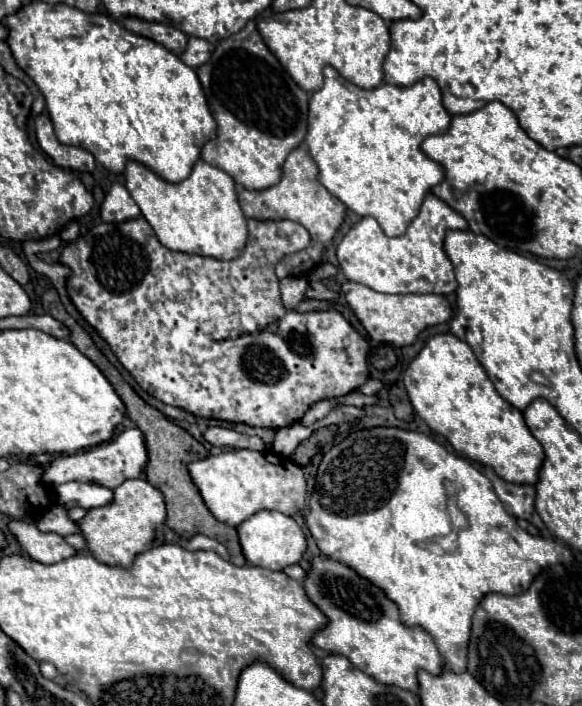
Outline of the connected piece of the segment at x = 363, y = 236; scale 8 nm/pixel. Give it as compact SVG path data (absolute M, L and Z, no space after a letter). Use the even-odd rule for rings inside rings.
M429 193L419 215L401 237L387 237L373 217L363 217L337 247L339 265L349 281L367 285L379 293L437 293L449 295L457 289L453 265L443 249L447 229L467 231L467 221L443 199Z

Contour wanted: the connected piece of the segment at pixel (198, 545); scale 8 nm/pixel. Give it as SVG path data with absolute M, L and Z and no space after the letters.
M195 535L193 539L187 541L185 547L187 547L189 551L215 551L215 553L221 555L223 559L229 559L227 549L225 549L217 539L211 539L211 537L205 537L205 535Z

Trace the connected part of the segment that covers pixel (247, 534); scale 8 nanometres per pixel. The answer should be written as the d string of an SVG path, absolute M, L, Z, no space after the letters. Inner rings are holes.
M259 511L251 519L243 521L237 527L237 531L239 531L239 541L247 561L263 569L283 571L285 567L299 563L307 549L307 537L303 529L295 523L293 517L287 517L279 511Z

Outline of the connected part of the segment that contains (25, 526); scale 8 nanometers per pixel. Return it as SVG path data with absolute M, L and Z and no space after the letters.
M11 521L9 523L11 533L19 539L21 547L31 555L31 559L53 565L67 557L73 557L77 551L65 543L65 539L57 533L43 533L33 523L27 521Z

